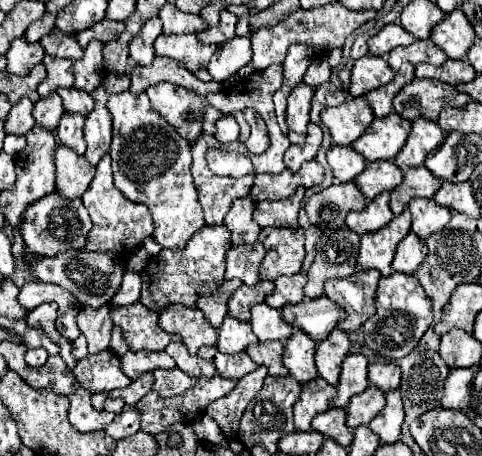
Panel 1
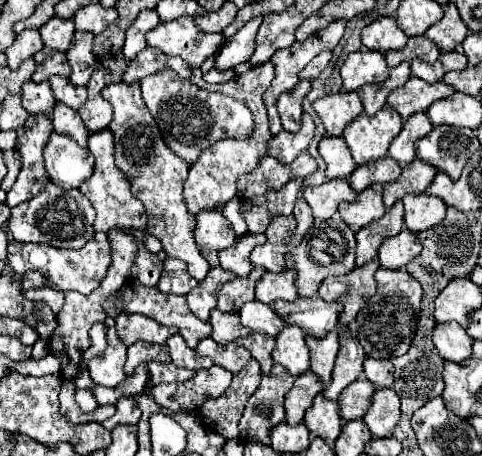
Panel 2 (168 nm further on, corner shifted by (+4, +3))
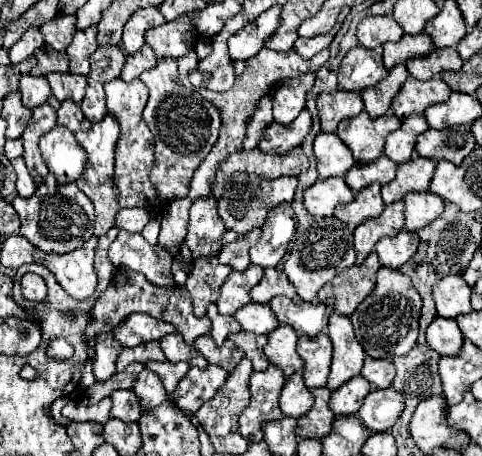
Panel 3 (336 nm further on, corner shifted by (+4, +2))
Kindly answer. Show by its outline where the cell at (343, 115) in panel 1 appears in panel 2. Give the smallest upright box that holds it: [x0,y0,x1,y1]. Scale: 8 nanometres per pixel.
[313,91,363,135]

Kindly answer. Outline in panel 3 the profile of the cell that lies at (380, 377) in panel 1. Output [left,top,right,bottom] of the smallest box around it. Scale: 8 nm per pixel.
[361,358,395,388]

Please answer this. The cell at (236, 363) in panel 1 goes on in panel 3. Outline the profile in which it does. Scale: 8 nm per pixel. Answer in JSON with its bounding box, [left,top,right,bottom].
[193,336,243,372]

